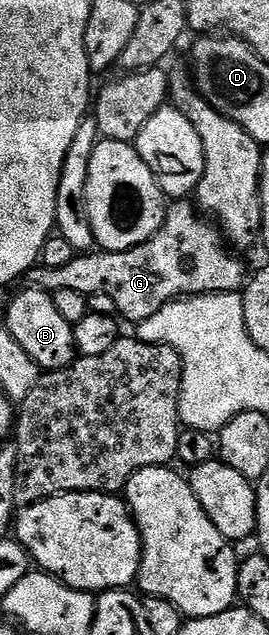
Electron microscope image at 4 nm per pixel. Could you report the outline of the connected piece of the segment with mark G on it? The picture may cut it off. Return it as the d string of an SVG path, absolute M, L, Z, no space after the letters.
M195 203L173 204L176 205L164 213L164 224L146 242L125 252L89 250L61 268L37 266L27 273L27 283L50 293L78 290L78 294L89 298L105 296L117 308L115 311L131 322L158 314L162 306L174 300L206 296L210 292L240 292L246 283L244 264L226 243L224 233L211 219L201 215Z

